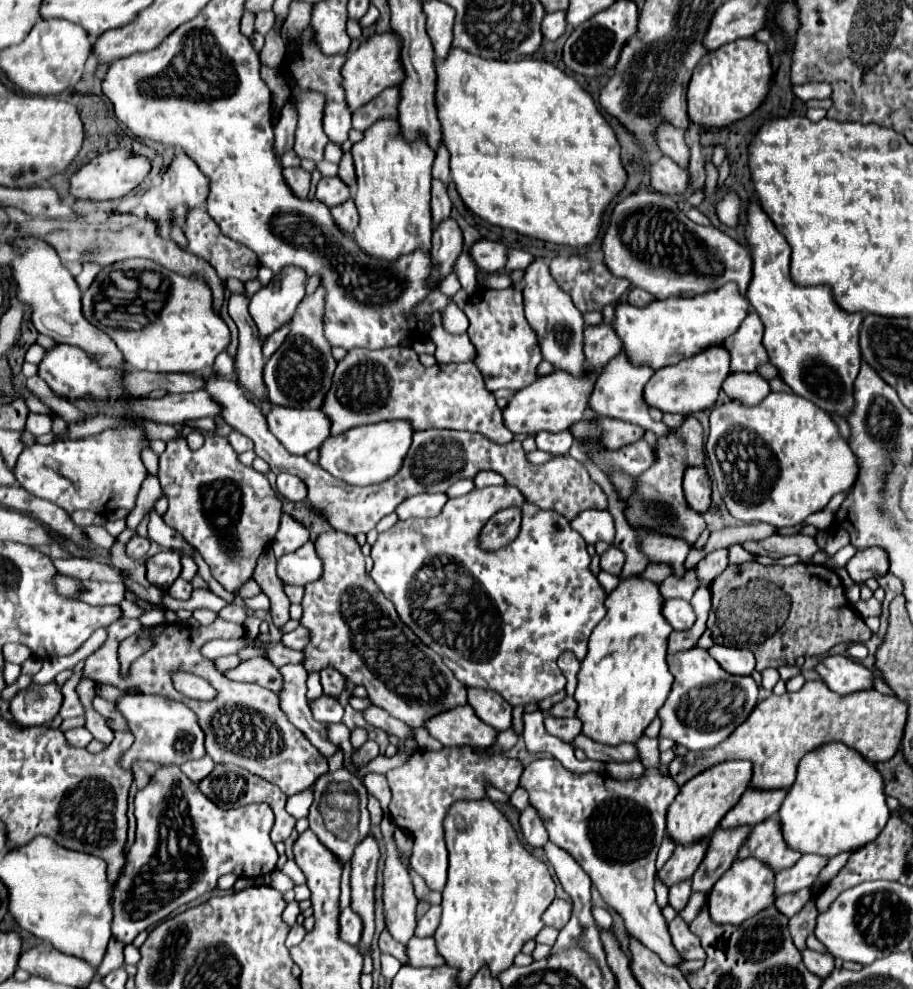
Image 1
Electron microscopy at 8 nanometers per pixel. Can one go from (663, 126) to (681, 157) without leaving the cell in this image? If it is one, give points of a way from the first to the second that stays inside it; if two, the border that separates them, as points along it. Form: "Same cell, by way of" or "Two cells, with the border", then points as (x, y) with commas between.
Same cell, by way of (677, 143)

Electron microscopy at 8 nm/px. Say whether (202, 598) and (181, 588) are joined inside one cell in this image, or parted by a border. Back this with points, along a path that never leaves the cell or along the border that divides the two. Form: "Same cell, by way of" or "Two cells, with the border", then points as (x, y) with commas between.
Two cells, with the border (166, 593), (171, 598), (177, 600), (186, 600), (191, 597), (193, 590)

